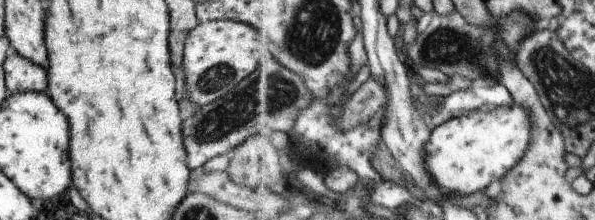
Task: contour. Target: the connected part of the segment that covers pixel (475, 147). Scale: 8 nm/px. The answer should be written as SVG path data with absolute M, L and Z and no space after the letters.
M516 103L512 107L495 106L488 113L480 109L452 118L431 130L430 139L424 144L426 169L445 194L453 193L469 200L476 191L486 189L494 181L502 181L521 162L529 149L532 127L525 107Z

